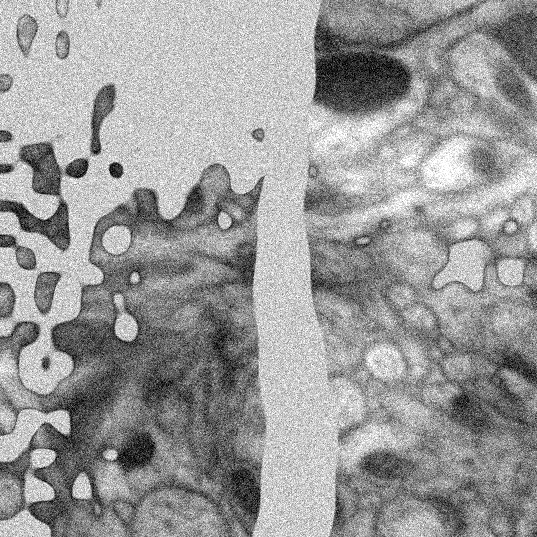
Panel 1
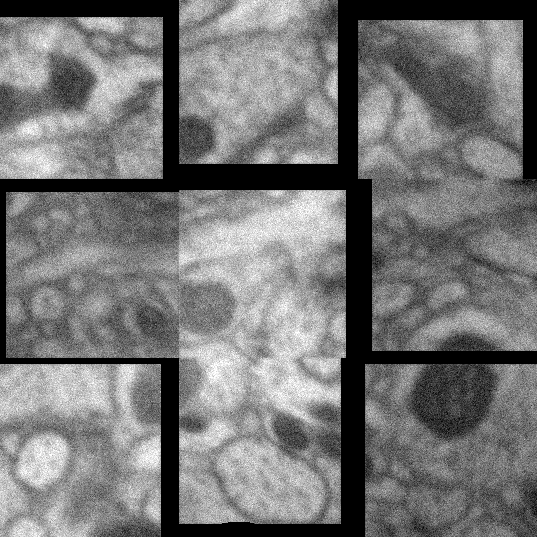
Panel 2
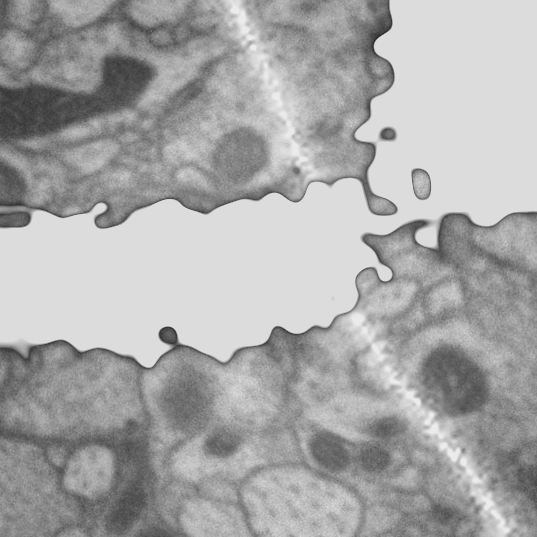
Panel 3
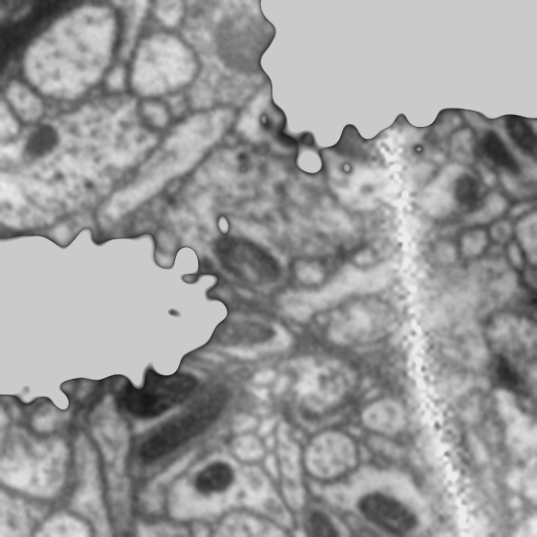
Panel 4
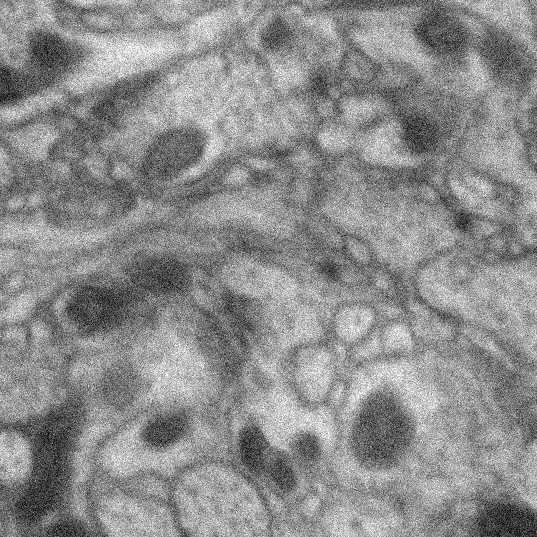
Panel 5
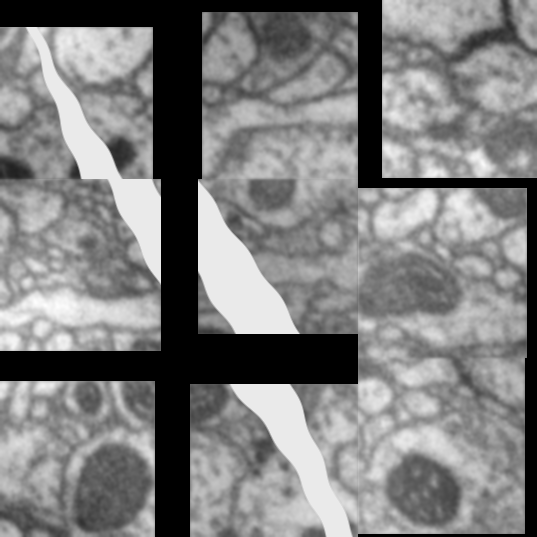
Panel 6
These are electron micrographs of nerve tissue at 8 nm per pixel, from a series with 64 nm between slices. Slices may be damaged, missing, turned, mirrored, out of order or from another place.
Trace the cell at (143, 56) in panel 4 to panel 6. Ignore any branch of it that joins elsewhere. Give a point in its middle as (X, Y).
(234, 49)

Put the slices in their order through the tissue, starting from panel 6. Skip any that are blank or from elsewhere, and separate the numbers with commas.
6, 2, 3, 5, 1, 4

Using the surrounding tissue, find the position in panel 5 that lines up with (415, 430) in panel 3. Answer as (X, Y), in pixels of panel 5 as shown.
(320, 458)

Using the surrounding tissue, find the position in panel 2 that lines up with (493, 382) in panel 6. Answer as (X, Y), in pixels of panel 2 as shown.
(509, 260)

